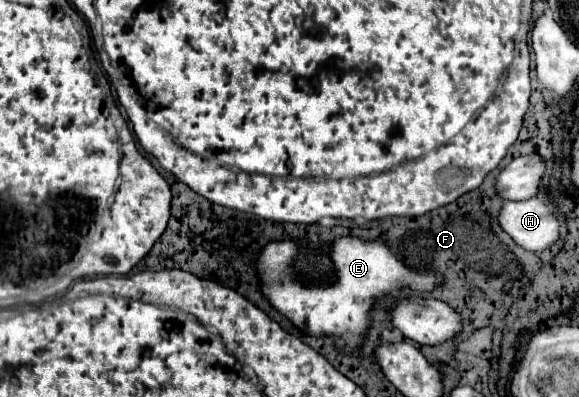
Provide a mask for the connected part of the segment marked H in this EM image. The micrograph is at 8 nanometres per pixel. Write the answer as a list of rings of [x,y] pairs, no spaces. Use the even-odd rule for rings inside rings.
[[[541,199],[505,201],[499,223],[513,237],[513,241],[527,251],[541,253],[559,241],[557,211]]]

